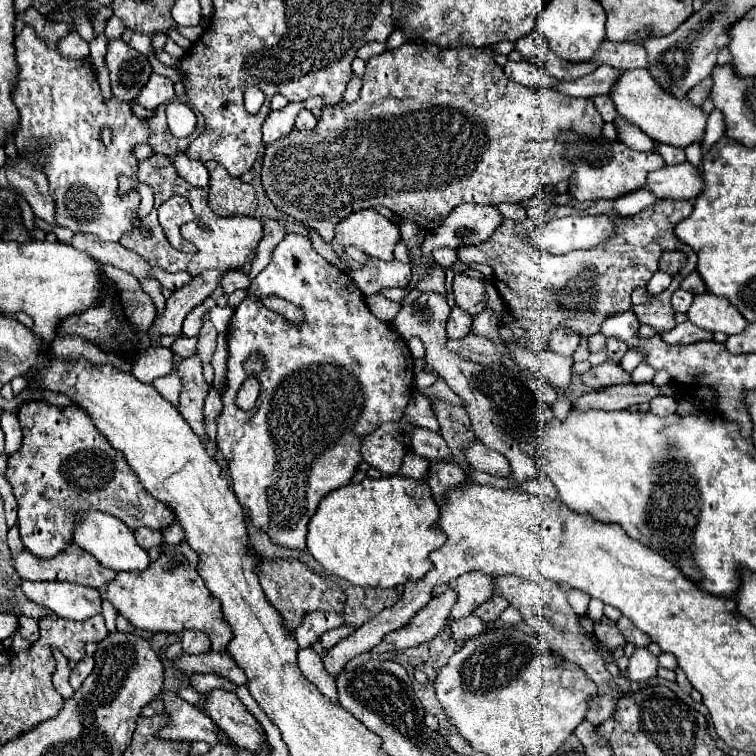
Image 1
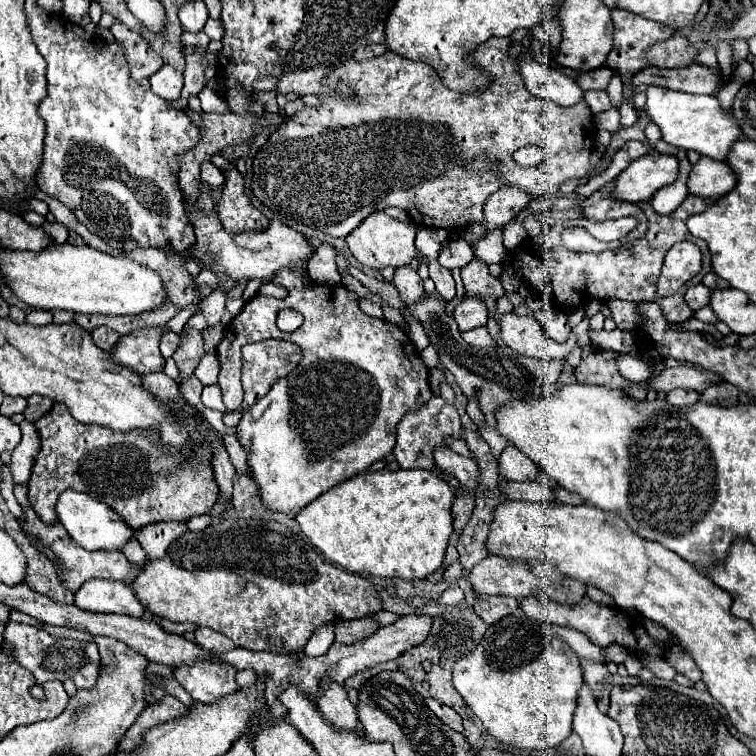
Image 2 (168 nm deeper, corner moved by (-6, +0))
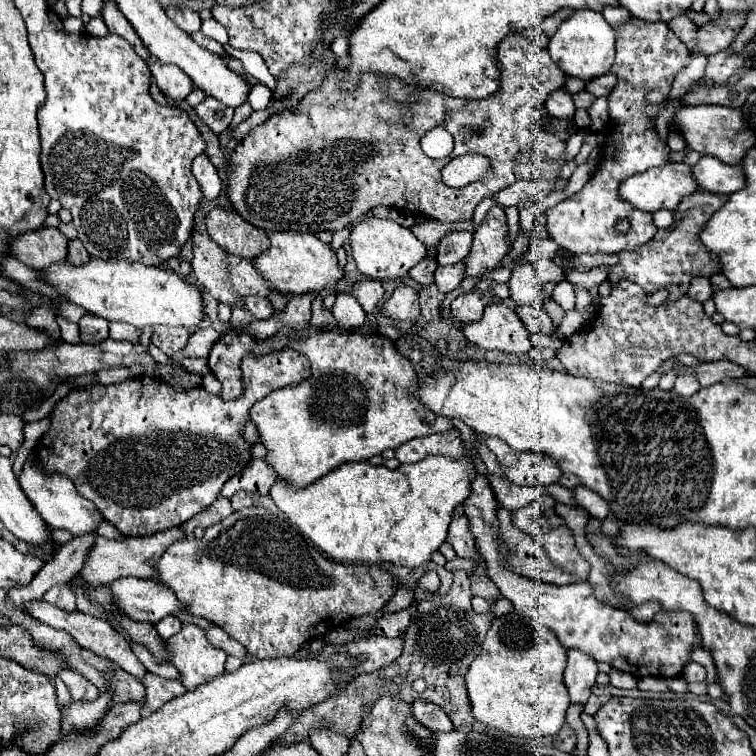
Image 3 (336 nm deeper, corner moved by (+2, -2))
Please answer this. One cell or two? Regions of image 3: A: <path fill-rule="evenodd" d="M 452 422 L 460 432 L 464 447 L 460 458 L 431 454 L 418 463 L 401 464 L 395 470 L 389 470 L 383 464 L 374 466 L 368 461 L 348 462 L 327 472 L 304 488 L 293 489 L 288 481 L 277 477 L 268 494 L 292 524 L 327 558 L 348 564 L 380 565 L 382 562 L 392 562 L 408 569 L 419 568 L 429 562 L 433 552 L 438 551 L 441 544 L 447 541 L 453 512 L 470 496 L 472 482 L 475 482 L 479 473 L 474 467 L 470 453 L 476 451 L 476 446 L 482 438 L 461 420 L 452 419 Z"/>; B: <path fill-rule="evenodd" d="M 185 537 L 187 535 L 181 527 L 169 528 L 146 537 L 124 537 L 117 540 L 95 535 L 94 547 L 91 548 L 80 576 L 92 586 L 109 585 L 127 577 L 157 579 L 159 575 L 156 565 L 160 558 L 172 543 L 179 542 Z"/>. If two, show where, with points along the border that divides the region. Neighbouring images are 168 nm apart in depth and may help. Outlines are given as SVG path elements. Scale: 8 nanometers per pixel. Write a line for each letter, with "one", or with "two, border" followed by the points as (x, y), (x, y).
A: one
B: one

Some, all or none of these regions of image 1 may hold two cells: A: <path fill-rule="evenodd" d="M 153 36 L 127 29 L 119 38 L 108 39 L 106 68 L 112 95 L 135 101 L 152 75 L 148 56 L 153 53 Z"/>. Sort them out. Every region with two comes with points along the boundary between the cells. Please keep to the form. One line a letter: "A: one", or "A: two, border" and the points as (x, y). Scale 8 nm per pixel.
A: two, border (120, 37), (134, 48), (147, 57)

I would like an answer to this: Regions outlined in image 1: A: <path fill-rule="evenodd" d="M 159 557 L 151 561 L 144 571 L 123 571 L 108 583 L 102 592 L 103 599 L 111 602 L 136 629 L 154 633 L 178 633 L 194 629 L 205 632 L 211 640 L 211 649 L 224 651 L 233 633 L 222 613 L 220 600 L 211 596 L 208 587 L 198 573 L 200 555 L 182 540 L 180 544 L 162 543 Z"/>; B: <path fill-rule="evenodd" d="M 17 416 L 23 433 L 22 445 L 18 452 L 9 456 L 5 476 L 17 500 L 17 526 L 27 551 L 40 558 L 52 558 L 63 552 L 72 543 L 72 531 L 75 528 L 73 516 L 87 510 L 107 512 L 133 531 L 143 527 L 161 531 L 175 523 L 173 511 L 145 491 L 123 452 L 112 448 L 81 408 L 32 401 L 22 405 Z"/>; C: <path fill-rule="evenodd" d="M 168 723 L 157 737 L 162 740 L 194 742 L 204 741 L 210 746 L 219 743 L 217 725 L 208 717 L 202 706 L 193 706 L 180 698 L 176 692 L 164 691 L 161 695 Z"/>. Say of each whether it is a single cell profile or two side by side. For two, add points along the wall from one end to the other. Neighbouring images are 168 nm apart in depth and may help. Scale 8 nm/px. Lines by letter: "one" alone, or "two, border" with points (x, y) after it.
A: one
B: one
C: one

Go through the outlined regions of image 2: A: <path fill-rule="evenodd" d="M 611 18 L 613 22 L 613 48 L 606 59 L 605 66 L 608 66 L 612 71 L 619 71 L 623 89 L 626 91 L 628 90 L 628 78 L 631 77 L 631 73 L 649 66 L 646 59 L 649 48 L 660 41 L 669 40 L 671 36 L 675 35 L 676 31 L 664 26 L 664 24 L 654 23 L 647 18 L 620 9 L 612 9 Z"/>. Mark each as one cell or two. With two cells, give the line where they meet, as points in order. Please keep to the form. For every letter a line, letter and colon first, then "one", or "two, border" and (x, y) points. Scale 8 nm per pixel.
A: one

